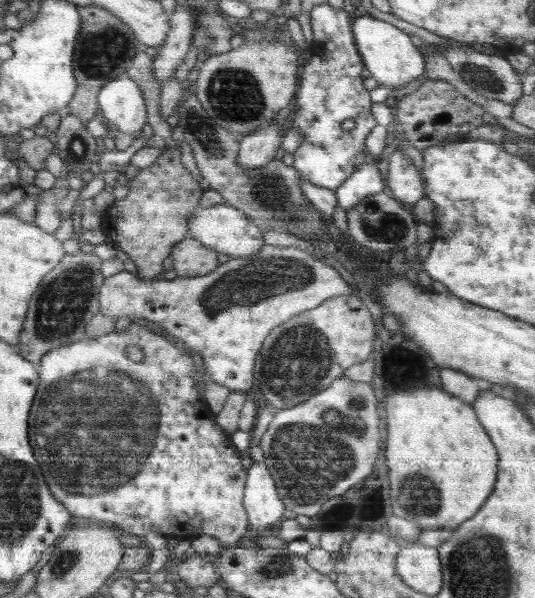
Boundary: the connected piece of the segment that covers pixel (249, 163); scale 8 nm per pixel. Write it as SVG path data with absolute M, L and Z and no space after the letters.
M283 120L277 121L277 124L269 122L256 132L240 137L239 166L252 170L272 162L274 154L278 154L276 150L281 148L282 131L284 131Z

